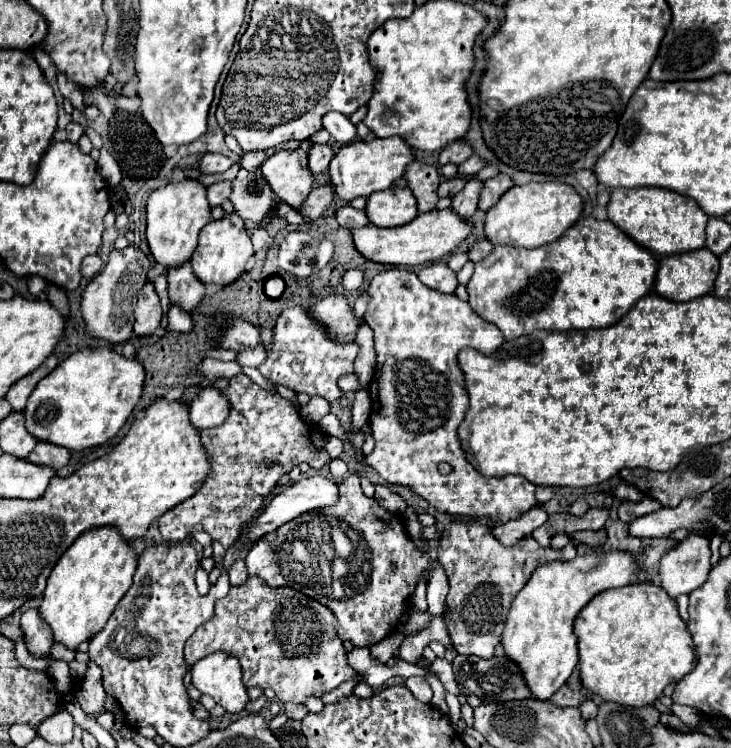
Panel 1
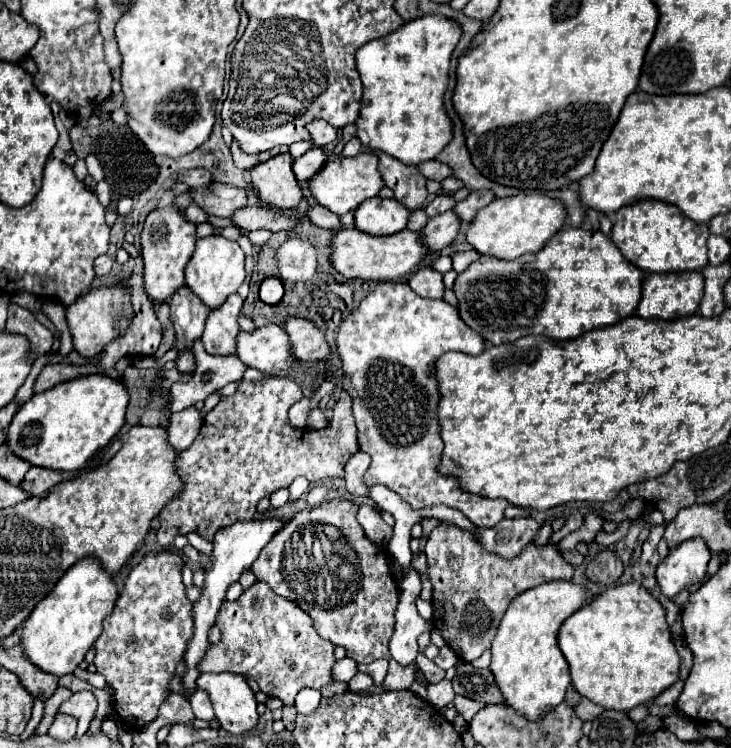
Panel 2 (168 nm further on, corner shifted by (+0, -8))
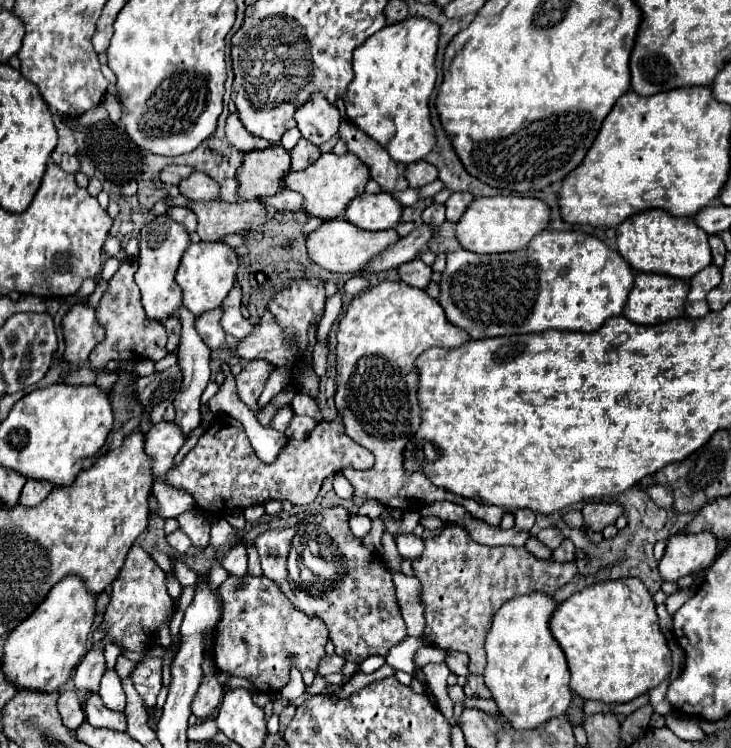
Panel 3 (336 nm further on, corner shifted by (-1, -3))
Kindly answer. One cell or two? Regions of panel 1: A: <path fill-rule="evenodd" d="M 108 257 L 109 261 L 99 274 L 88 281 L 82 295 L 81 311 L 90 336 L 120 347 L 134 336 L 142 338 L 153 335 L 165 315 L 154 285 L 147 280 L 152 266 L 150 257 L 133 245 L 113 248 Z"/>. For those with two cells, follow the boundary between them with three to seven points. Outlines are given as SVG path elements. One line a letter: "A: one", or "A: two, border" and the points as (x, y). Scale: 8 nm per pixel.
A: two, border (147, 280), (138, 292), (133, 309), (133, 336)

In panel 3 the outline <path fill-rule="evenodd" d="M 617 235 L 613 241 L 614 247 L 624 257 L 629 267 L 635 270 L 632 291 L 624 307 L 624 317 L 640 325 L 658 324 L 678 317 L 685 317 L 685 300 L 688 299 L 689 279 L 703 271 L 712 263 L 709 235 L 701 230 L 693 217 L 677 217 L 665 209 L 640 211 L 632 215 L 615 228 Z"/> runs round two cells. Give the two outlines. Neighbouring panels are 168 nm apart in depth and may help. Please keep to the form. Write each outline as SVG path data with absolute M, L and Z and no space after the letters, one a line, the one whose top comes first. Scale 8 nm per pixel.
M665 209L640 211L615 228L614 247L635 272L667 275L689 281L712 263L709 235L701 230L693 217L677 217Z
M635 272L632 291L624 307L624 317L640 325L658 324L685 317L685 300L688 299L689 281L669 278L667 275Z

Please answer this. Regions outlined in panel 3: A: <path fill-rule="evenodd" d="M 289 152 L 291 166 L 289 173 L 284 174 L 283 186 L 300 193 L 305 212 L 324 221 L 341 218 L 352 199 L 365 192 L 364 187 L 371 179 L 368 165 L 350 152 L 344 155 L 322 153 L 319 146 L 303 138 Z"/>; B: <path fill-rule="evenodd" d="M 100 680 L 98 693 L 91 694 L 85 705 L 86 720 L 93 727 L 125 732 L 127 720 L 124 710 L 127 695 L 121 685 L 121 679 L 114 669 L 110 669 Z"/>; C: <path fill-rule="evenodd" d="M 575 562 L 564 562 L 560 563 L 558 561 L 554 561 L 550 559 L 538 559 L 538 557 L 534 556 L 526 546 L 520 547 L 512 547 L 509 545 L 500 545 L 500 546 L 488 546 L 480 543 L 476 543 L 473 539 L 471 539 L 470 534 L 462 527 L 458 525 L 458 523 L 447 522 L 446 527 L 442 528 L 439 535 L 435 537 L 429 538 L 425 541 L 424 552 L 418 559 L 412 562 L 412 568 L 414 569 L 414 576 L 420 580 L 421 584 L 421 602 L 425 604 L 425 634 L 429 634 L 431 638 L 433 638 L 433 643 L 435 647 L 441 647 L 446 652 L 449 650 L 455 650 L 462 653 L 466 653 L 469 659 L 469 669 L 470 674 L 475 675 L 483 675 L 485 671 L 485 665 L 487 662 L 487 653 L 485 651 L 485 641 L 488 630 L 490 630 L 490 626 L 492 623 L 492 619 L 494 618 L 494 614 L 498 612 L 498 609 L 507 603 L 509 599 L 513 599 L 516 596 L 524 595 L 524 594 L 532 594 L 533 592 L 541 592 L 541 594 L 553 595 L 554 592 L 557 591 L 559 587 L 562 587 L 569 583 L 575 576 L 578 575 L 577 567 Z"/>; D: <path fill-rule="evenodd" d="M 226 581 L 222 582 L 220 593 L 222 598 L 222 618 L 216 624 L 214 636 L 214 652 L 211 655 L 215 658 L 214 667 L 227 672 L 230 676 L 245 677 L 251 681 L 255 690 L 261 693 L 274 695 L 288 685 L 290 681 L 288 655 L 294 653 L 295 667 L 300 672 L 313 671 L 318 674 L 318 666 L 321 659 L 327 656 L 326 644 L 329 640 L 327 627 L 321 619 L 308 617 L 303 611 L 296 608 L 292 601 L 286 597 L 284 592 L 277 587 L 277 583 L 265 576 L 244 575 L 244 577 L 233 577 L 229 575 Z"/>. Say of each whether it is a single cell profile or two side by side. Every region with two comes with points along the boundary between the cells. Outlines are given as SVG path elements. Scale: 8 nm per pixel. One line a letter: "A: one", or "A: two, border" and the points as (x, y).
A: two, border (322, 153), (316, 160), (304, 168), (290, 171)
B: two, border (98, 693), (101, 701), (106, 706), (112, 710), (123, 712)
C: one
D: one

